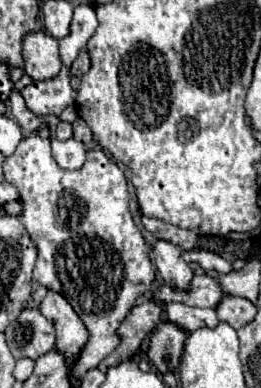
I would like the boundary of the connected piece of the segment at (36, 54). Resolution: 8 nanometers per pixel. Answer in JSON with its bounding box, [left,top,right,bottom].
[23,30,63,80]

